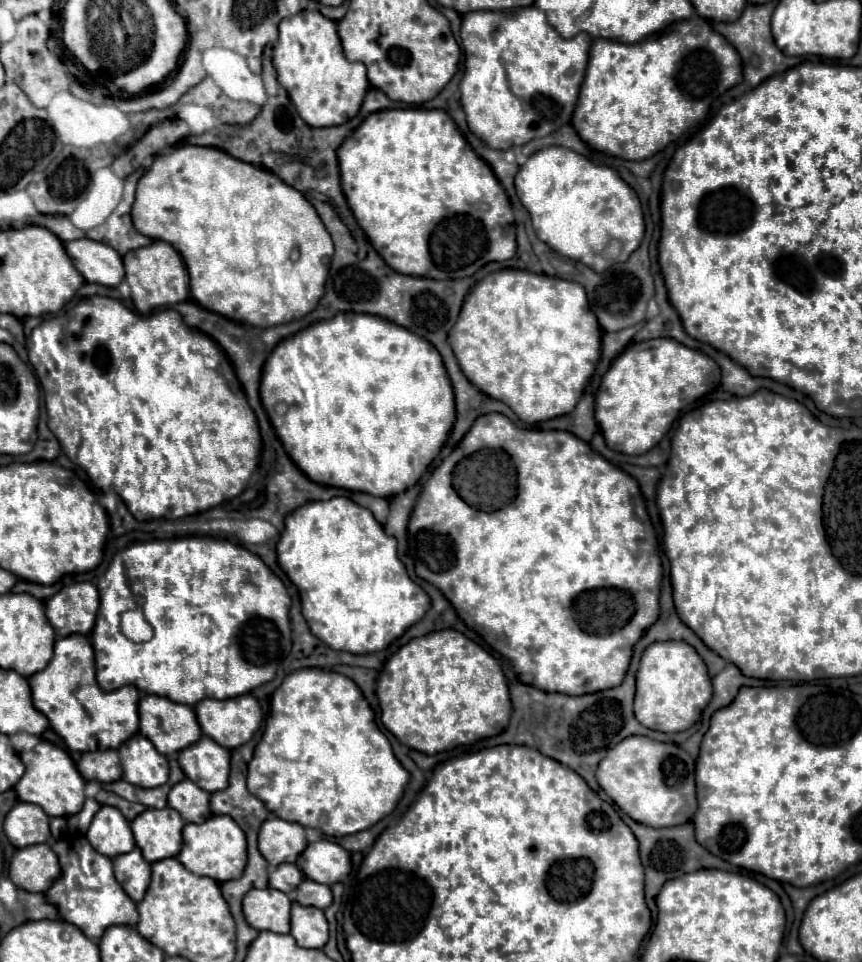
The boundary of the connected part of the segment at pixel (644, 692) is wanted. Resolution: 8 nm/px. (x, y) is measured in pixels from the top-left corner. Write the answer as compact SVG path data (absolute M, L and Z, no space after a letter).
M659 641L645 649L637 671L635 693L635 717L639 723L663 733L685 731L701 717L711 695L713 687L707 665L691 645L685 641Z

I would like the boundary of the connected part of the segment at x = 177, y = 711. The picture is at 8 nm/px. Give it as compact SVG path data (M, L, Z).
M143 695L139 701L139 719L141 719L141 727L139 733L147 739L151 739L151 743L155 745L155 749L163 755L169 753L177 753L183 747L189 747L191 743L201 739L201 727L195 719L195 709L181 705L181 703L173 703L167 697L159 697L159 695Z

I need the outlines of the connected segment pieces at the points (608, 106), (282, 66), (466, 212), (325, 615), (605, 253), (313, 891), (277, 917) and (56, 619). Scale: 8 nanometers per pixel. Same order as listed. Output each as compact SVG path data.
M701 17L679 21L665 33L655 33L639 43L595 39L571 123L591 147L641 161L697 125L709 113L711 103L741 81L739 53Z
M301 11L279 23L279 41L273 49L273 67L277 71L279 83L287 89L295 109L311 127L333 127L347 123L351 117L359 113L363 97L369 91L369 79L363 63L351 63L345 59L341 39L335 29L335 21L327 19L319 11Z
M385 109L371 113L339 151L341 187L347 203L385 263L397 273L429 279L461 279L491 261L507 261L517 251L515 233L505 233L513 211L491 167L471 149L443 109Z
M347 497L311 501L295 509L285 519L285 531L277 543L281 569L297 585L307 625L315 637L335 651L369 655L399 639L411 625L423 619L431 607L429 595L409 577L407 567L397 557L397 539L383 531L373 513Z
M545 147L533 153L515 175L515 189L531 213L533 229L553 251L581 261L593 271L627 261L645 235L643 209L637 193L611 167L591 163L567 147Z
M303 879L293 893L293 899L305 907L327 909L333 901L333 895L331 895L329 885L321 885L321 883L315 883L311 879Z
M251 889L243 897L243 913L247 923L259 931L289 933L291 929L291 897L283 891Z
M73 583L53 595L45 603L45 609L57 637L73 633L89 635L99 609L99 591L93 583Z

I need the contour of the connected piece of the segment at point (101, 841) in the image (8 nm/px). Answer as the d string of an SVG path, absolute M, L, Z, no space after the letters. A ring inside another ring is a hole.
M103 805L99 809L87 831L87 839L95 847L95 851L107 855L109 859L135 849L129 821L121 815L117 807L111 805Z

